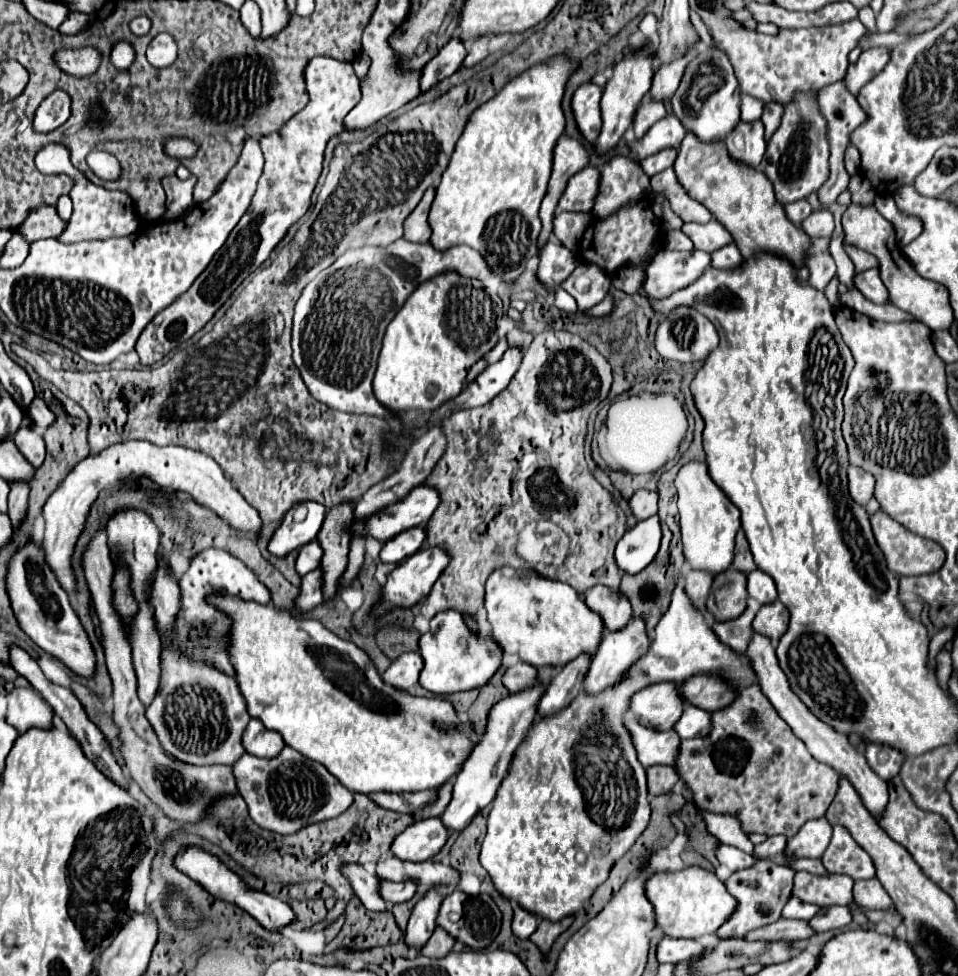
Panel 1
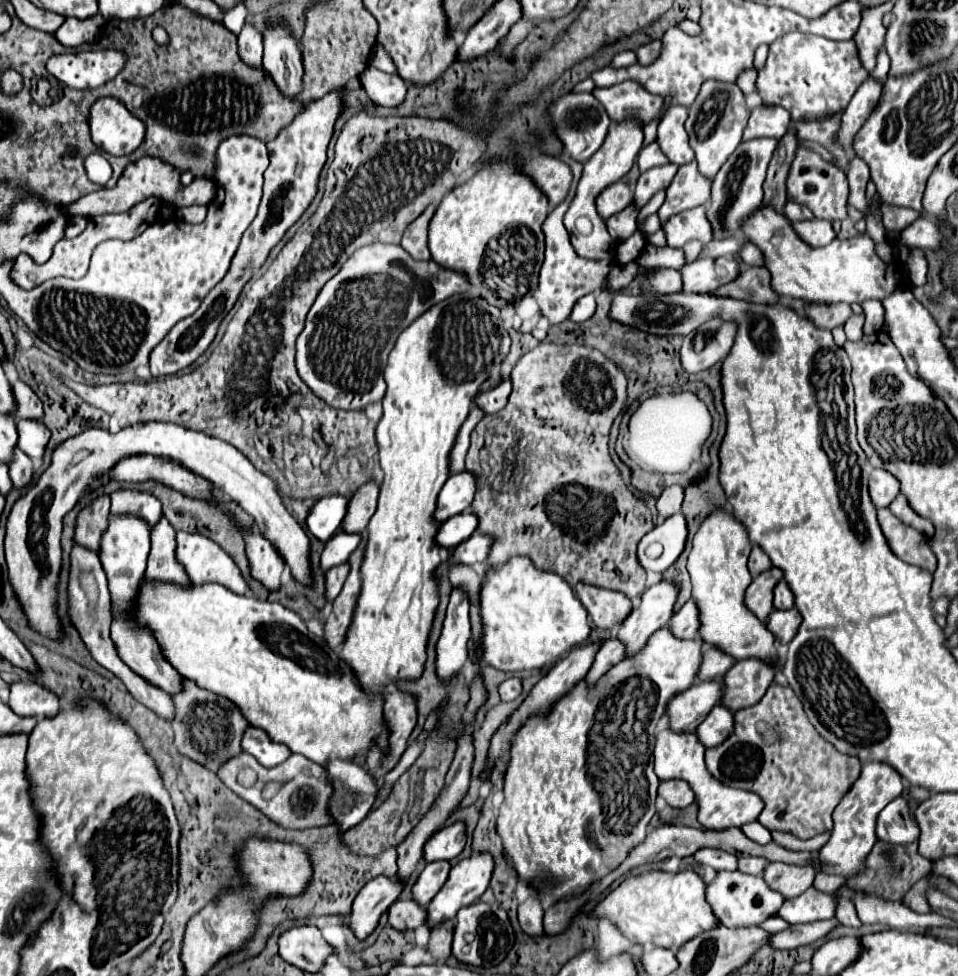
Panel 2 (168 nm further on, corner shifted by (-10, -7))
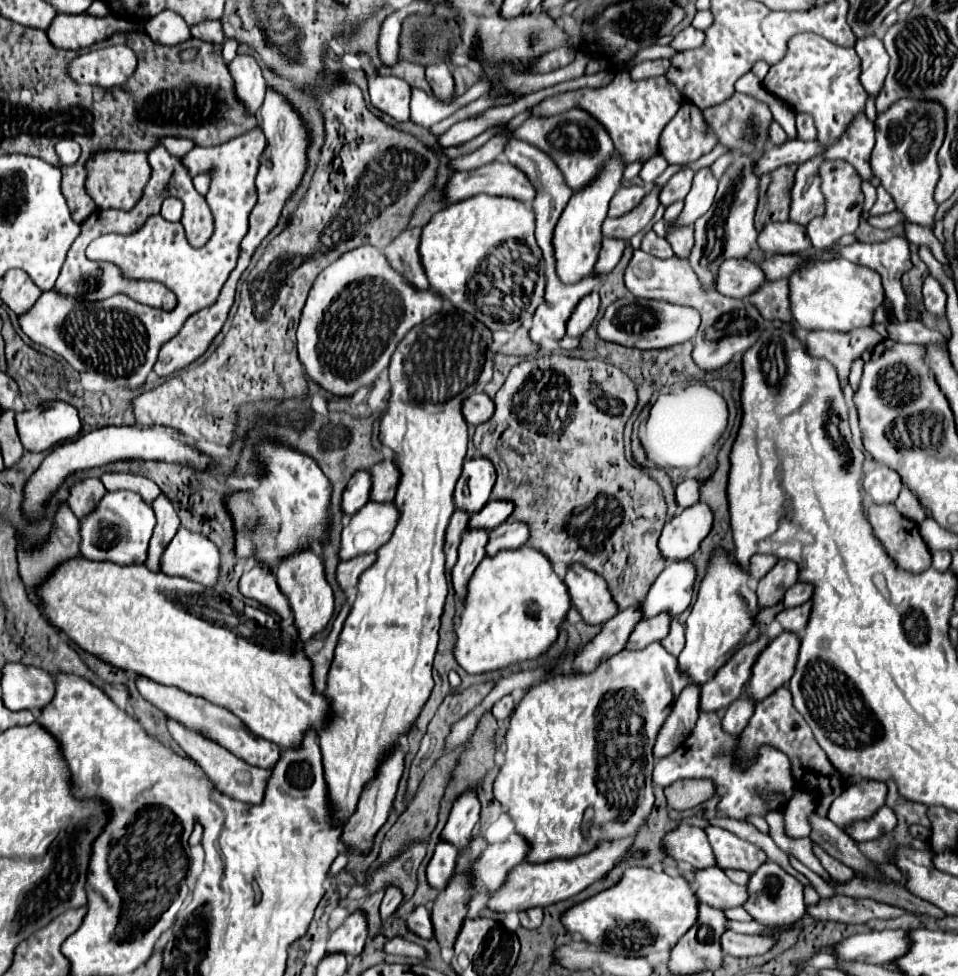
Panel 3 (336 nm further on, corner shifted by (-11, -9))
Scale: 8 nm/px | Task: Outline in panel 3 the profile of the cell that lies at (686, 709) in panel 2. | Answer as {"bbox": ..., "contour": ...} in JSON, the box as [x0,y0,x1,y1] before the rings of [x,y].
{"bbox":[700,633,768,711],"contour":[[[762,633],[762,639],[758,643],[752,643],[750,647],[740,647],[730,663],[720,667],[720,671],[702,685],[700,691],[700,711],[720,711],[726,709],[732,701],[736,701],[742,695],[742,687],[748,683],[752,673],[752,663],[756,661],[758,653],[766,647],[768,637]]]}

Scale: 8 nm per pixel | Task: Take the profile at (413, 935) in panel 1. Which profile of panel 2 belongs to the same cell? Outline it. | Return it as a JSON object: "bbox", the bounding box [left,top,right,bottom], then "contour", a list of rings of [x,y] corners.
{"bbox":[429,853,495,925],"contour":[[[491,853],[471,855],[469,859],[463,859],[455,867],[451,867],[447,883],[429,903],[429,923],[435,925],[447,919],[455,919],[461,907],[475,903],[475,899],[481,897],[481,889],[485,893],[485,889],[489,887],[493,869],[495,861]]]}

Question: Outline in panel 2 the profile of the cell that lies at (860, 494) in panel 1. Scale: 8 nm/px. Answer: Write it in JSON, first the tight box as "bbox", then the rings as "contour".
{"bbox":[869,469,899,507],"contour":[[[873,469],[869,475],[869,495],[873,505],[879,507],[889,507],[889,503],[897,497],[899,493],[899,481],[885,469]]]}

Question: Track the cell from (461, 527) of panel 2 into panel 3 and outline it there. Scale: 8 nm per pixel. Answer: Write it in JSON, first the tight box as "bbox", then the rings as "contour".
{"bbox":[468,501,512,531],"contour":[[[488,501],[482,511],[478,511],[476,515],[470,517],[468,529],[486,529],[486,531],[490,531],[490,529],[498,527],[500,523],[504,523],[506,517],[510,515],[510,511],[512,511],[510,503]]]}

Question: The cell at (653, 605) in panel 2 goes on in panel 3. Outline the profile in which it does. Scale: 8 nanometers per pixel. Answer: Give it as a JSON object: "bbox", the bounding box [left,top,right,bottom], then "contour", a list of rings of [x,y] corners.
{"bbox":[638,561,696,621],"contour":[[[674,561],[666,565],[638,607],[642,621],[648,621],[660,613],[668,613],[672,617],[680,615],[692,601],[694,579],[696,571],[690,561]]]}

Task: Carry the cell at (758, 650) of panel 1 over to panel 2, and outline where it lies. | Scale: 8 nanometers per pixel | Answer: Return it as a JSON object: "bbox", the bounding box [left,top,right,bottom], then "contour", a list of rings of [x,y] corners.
{"bbox":[687,509,779,663],"contour":[[[717,509],[699,527],[687,561],[687,571],[693,583],[693,601],[699,607],[701,617],[699,637],[703,643],[717,647],[737,661],[757,657],[773,663],[779,659],[777,649],[773,647],[773,633],[745,607],[745,589],[753,581],[747,569],[749,551],[751,543],[747,531],[727,511]]]}

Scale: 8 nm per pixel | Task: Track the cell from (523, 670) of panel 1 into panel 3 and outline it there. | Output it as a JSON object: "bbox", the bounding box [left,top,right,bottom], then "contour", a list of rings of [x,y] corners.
{"bbox":[492,695,514,721],"contour":[[[504,695],[500,701],[496,701],[494,703],[494,707],[492,707],[492,713],[494,713],[494,717],[498,719],[498,721],[506,721],[510,715],[512,715],[512,711],[514,711],[514,699],[512,699],[512,695]]]}

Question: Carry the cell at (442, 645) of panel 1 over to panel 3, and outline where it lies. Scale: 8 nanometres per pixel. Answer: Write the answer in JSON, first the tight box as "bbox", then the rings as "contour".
{"bbox":[452,531,488,599],"contour":[[[464,531],[460,549],[458,549],[458,563],[452,569],[452,585],[456,591],[456,599],[466,599],[466,587],[468,581],[478,567],[478,563],[484,559],[486,551],[486,539],[488,531]]]}

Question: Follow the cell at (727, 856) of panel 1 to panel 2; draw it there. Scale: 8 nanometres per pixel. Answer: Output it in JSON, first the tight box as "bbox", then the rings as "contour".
{"bbox":[693,849,737,871],"contour":[[[699,849],[693,853],[693,859],[699,863],[699,865],[709,865],[713,867],[715,871],[735,871],[737,869],[737,857],[733,853],[727,853],[727,851],[721,851],[721,849]]]}

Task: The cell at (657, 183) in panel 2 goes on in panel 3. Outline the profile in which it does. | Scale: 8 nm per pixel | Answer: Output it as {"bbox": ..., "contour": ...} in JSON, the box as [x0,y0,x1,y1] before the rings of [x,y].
{"bbox":[604,185,662,241],"contour":[[[654,185],[634,211],[630,211],[630,213],[618,217],[618,219],[608,217],[606,223],[604,223],[604,235],[626,239],[626,241],[632,239],[632,235],[642,231],[648,225],[648,221],[654,217],[656,209],[660,205],[660,199],[658,199],[660,191],[662,191],[662,187]]]}

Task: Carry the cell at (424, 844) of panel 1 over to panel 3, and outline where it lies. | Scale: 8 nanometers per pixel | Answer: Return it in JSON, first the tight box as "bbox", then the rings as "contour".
{"bbox":[440,791,480,849],"contour":[[[470,791],[462,795],[462,799],[454,803],[440,839],[454,845],[456,849],[464,849],[472,837],[474,825],[478,823],[478,813],[480,813],[480,801],[476,793]]]}

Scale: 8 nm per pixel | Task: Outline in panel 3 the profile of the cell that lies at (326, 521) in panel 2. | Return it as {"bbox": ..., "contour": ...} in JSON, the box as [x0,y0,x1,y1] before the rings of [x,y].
{"bbox":[340,471,370,515],"contour":[[[358,471],[342,493],[342,503],[340,509],[344,515],[354,515],[368,503],[368,491],[370,491],[370,475],[368,471]]]}

